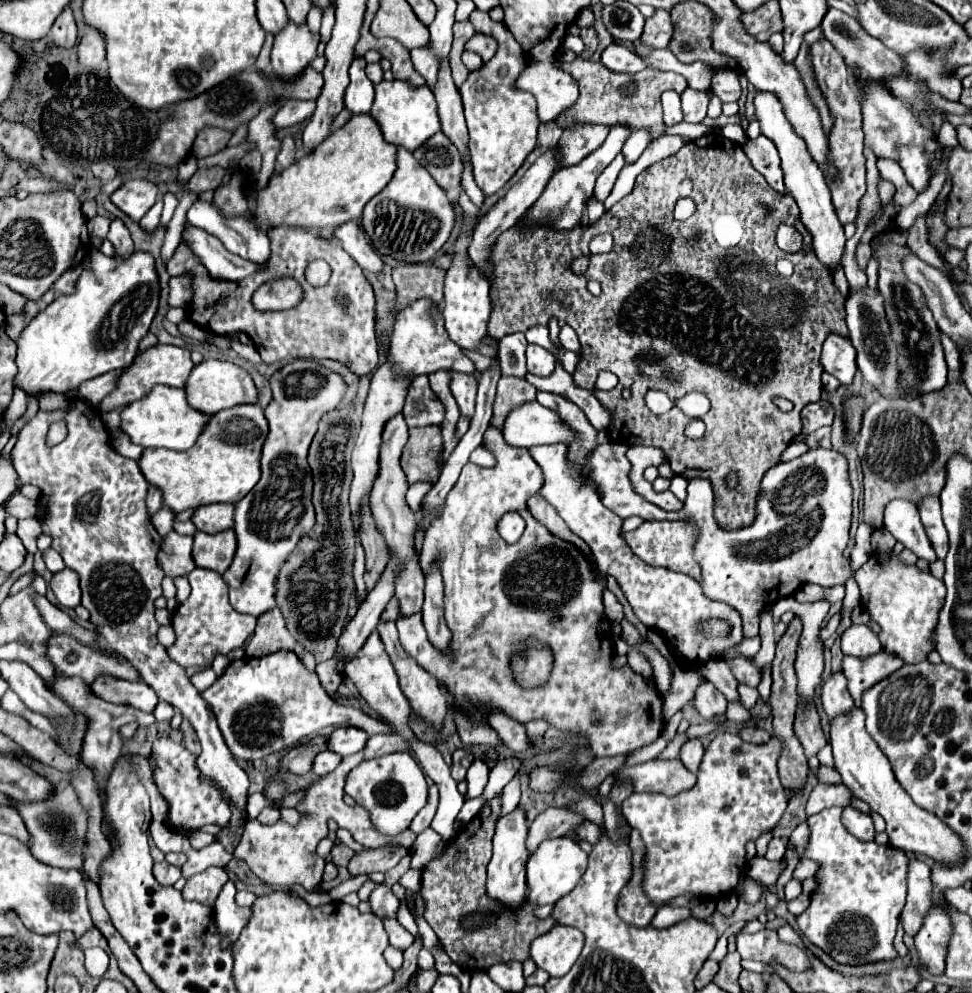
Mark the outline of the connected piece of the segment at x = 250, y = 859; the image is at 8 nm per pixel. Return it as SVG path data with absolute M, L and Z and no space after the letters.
M391 731L389 735L381 733L381 735L373 735L365 749L361 749L355 755L343 757L341 765L319 779L319 783L311 785L307 789L307 797L303 799L303 803L297 807L301 813L305 813L305 817L299 821L299 825L287 825L283 819L279 819L279 823L275 825L261 825L257 819L247 821L245 823L245 833L243 839L239 843L239 847L235 849L235 857L243 859L249 869L267 885L271 887L281 887L281 889L291 889L293 885L301 885L303 889L307 889L309 893L321 883L323 877L323 867L325 861L315 853L317 843L327 837L327 819L335 819L339 825L343 825L345 829L351 831L353 839L369 849L379 848L385 845L399 845L405 849L411 849L413 841L415 841L415 833L411 829L406 829L396 836L385 836L379 833L376 828L371 825L369 813L367 811L357 811L355 807L347 807L343 801L343 785L345 785L345 777L347 773L359 765L361 761L373 759L373 757L381 757L387 753L395 753L395 751L407 751L411 753L411 741L397 735L395 731Z

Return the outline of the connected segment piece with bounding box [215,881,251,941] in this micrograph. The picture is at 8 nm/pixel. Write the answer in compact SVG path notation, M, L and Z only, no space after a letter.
M233 881L225 883L225 887L219 893L217 903L215 903L215 917L217 917L217 925L221 929L223 939L231 939L231 941L235 941L237 935L241 935L245 923L249 923L251 909L239 907L235 903L235 883Z

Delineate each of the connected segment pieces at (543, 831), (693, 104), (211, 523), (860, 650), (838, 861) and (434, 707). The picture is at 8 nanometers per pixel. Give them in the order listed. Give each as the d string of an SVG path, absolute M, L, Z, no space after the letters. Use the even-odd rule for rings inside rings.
M549 807L537 819L529 825L529 837L527 837L527 849L533 853L537 845L551 837L563 837L573 833L581 823L585 821L583 815L573 813L565 807Z
M687 87L681 93L681 103L683 103L683 113L687 123L701 123L707 115L707 103L709 103L709 93L707 91L695 91Z
M213 503L213 505L201 505L197 507L193 515L193 523L199 531L205 533L219 533L233 527L233 503Z
M851 625L841 635L841 649L845 655L871 657L881 651L879 637L867 625Z
M829 807L807 819L811 841L805 851L807 859L819 861L819 889L811 895L811 905L797 917L801 933L827 951L835 961L863 965L871 961L895 959L893 939L897 919L905 905L907 883L905 871L909 859L903 851L889 845L863 843L849 835L841 823L841 807Z
M379 621L377 631L379 631L381 641L383 641L383 645L385 645L385 649L387 649L389 657L391 657L391 663L393 663L393 667L395 667L397 675L399 675L399 685L401 685L401 689L403 689L405 697L409 699L411 709L413 709L417 715L421 715L427 723L431 723L431 725L439 727L439 725L443 723L445 713L447 713L447 703L445 703L443 693L439 691L437 679L433 679L433 675L429 675L425 669L421 669L421 667L419 667L419 663L417 663L413 657L409 657L409 655L405 653L405 649L403 649L403 647L401 647L401 643L399 643L399 635L397 635L395 621Z

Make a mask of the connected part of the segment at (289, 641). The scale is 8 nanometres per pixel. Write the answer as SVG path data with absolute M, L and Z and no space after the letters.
M275 607L273 611L267 611L261 617L257 617L254 636L245 647L245 653L249 657L263 657L281 649L297 653L307 669L315 669L313 655L305 651L305 647L301 647L297 639L293 639L293 635L289 635L289 629L285 627L285 619L281 611Z

